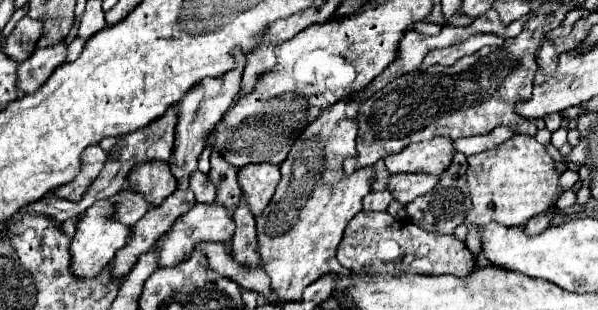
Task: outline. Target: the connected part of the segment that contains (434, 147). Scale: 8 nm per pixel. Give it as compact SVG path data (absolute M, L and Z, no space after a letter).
M445 136L433 138L429 142L409 144L399 154L387 156L385 166L391 174L397 172L427 172L439 176L445 172L453 160L457 150L453 148L453 140L445 140Z

